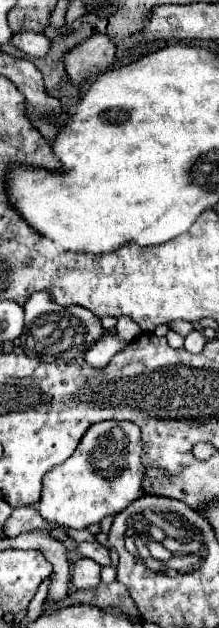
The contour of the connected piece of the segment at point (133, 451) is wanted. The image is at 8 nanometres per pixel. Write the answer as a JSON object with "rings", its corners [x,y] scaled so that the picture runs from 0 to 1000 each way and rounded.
{"rings":[[[493,669],[411,678],[347,720],[201,761],[174,815],[201,828],[311,841],[402,841],[484,822],[530,822],[676,783],[658,780],[667,745],[648,739],[648,685],[612,672]]]}

